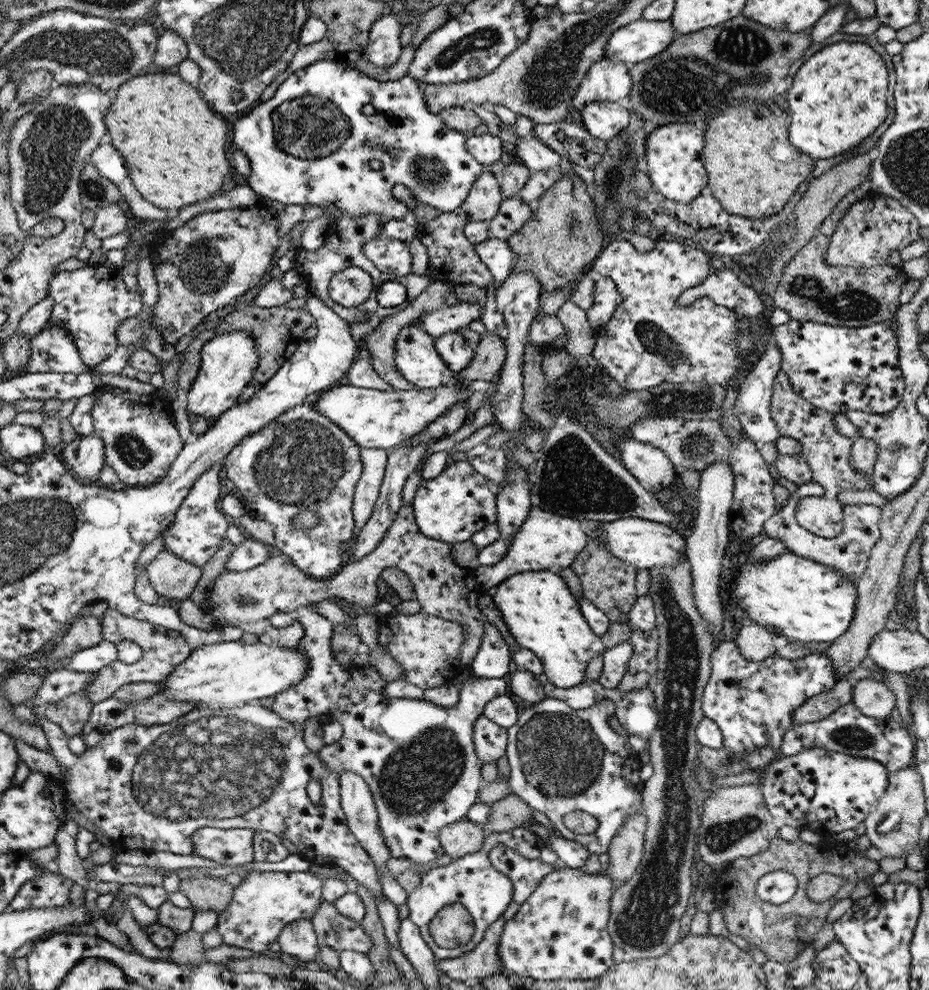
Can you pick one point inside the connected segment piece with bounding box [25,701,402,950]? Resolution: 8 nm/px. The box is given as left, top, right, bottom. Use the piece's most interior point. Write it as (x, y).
(243, 767)

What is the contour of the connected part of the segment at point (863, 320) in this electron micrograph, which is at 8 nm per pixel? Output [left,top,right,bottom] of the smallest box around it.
[771,235,911,328]

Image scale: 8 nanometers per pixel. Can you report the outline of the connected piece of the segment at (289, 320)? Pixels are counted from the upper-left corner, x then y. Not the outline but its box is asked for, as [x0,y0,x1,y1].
[215,305,315,384]

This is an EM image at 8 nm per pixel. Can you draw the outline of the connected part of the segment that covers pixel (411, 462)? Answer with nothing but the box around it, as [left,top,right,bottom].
[348,438,434,562]

